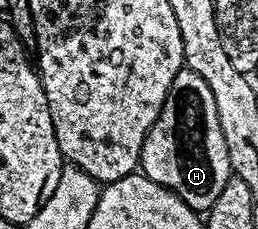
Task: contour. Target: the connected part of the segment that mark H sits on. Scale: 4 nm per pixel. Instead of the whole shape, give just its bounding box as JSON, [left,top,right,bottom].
[139,67,231,211]

